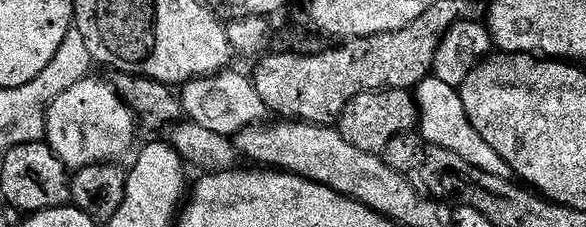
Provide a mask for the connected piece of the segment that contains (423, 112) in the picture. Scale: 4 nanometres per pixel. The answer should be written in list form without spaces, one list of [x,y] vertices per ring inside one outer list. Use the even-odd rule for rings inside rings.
[[[429,77],[414,88],[414,98],[418,112],[418,133],[423,139],[434,145],[442,145],[442,149],[450,149],[450,153],[458,153],[462,161],[475,165],[485,173],[494,173],[494,177],[506,180],[513,178],[510,165],[506,165],[506,161],[502,161],[502,157],[498,157],[498,153],[494,153],[494,149],[486,145],[486,140],[478,134],[478,129],[470,125],[470,117],[466,117],[466,109],[457,88]]]

